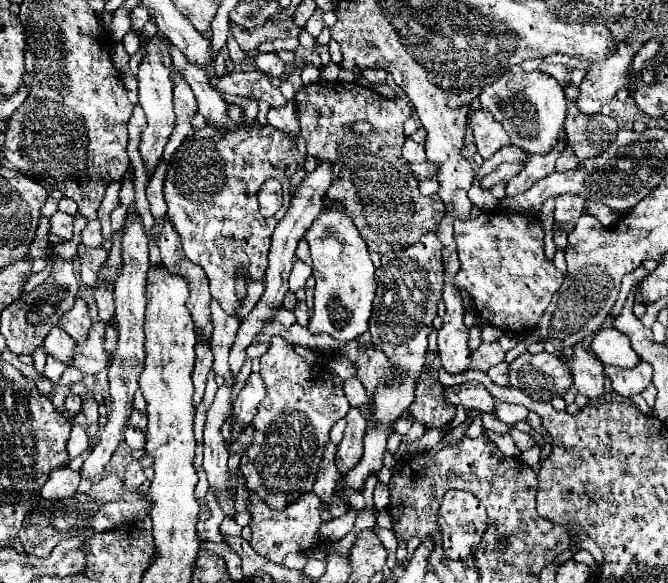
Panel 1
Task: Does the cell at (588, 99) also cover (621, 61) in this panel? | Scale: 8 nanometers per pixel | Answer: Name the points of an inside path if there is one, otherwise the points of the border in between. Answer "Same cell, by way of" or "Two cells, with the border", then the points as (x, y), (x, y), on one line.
Same cell, by way of (588, 98)

